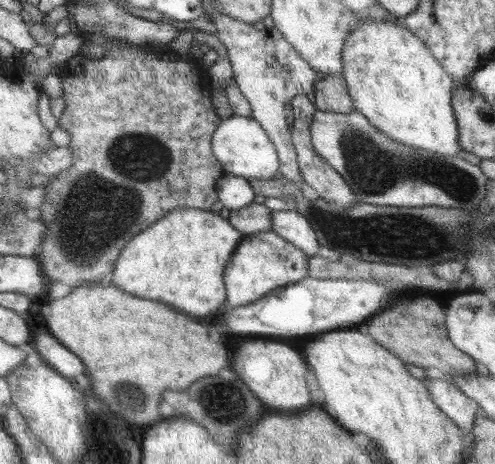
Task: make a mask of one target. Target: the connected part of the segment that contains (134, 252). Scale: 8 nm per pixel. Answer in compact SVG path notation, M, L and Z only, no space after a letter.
M186 206L172 210L122 248L111 282L138 298L164 302L192 316L214 314L227 298L223 274L243 235L217 212Z

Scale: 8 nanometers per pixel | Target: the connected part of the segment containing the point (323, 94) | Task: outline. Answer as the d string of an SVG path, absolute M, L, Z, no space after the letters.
M328 75L317 80L313 89L317 110L335 111L338 114L354 112L354 100L347 90L347 84L341 75Z

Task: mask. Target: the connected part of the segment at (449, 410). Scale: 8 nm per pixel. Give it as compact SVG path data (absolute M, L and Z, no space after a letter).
M428 377L428 390L440 410L453 420L464 433L473 431L478 415L478 404L468 398L454 383Z

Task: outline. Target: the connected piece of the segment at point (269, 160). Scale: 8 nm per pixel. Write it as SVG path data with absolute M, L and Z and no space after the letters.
M231 115L224 118L223 124L215 130L212 148L215 157L223 165L224 172L235 174L245 179L270 180L278 174L282 164L278 160L275 144L272 143L267 130L254 117Z

